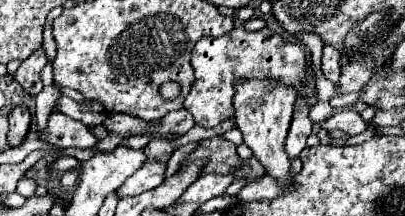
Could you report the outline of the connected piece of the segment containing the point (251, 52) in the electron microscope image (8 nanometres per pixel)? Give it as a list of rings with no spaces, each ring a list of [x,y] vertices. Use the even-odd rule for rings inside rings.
[[[233,28],[219,38],[205,38],[193,46],[191,66],[195,70],[195,82],[189,96],[185,98],[185,108],[193,114],[195,124],[213,128],[219,122],[233,116],[233,84],[241,78],[279,78],[285,84],[301,90],[307,86],[307,52],[303,46],[285,40],[271,28],[257,32],[247,32],[245,28]]]

